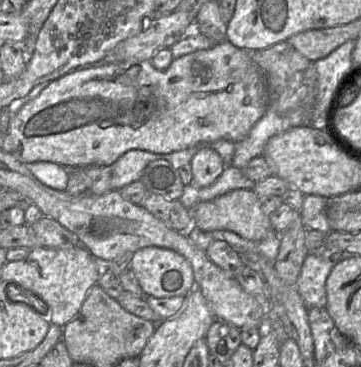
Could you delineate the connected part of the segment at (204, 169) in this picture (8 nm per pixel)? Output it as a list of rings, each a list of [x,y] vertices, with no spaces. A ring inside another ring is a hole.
[[[202,145],[190,161],[193,182],[198,187],[211,185],[227,166],[209,145]]]

